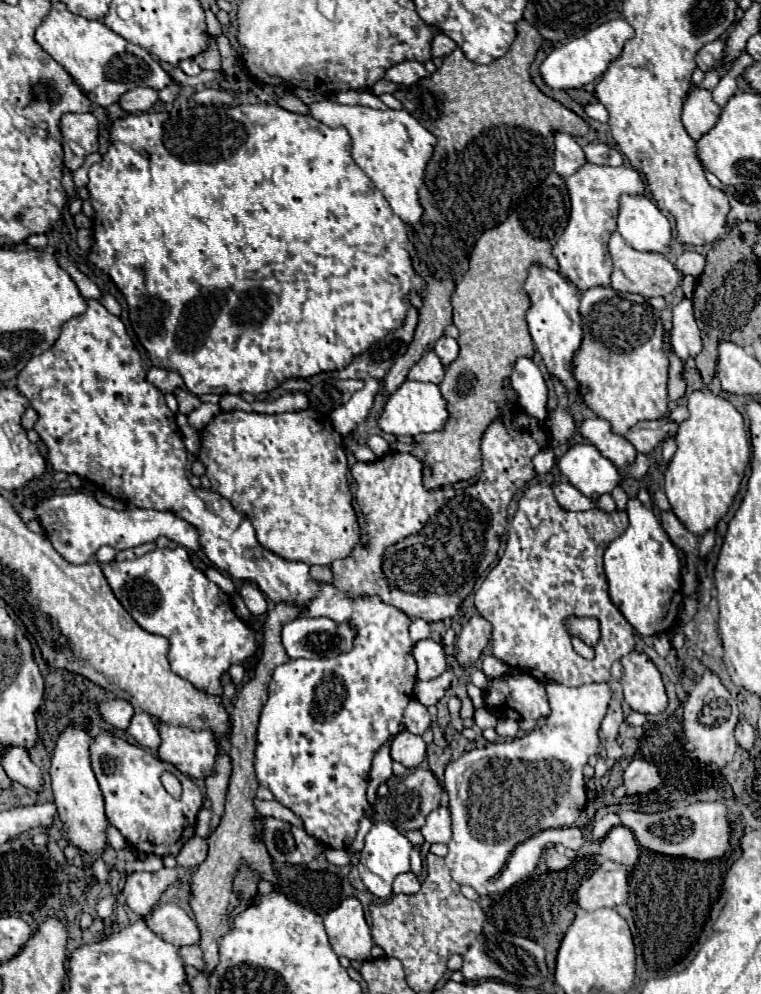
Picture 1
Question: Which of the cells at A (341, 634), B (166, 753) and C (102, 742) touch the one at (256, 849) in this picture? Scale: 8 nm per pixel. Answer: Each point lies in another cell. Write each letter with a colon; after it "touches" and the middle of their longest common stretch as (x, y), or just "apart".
A: touches (280, 636)
B: touches (215, 762)
C: touches (184, 845)

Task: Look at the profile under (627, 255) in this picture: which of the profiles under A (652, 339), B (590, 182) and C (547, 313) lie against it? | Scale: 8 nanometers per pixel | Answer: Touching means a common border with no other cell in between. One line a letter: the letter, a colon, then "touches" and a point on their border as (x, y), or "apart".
A: touches (629, 292)
B: touches (611, 257)
C: apart

